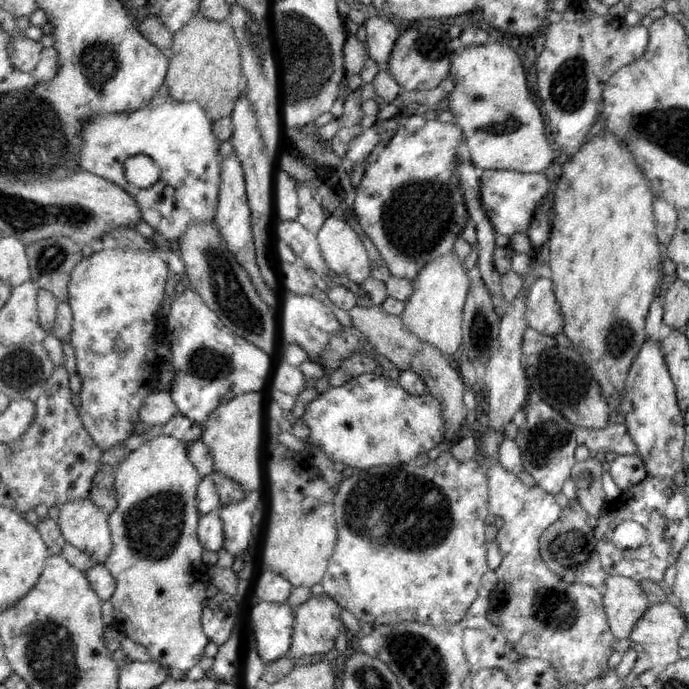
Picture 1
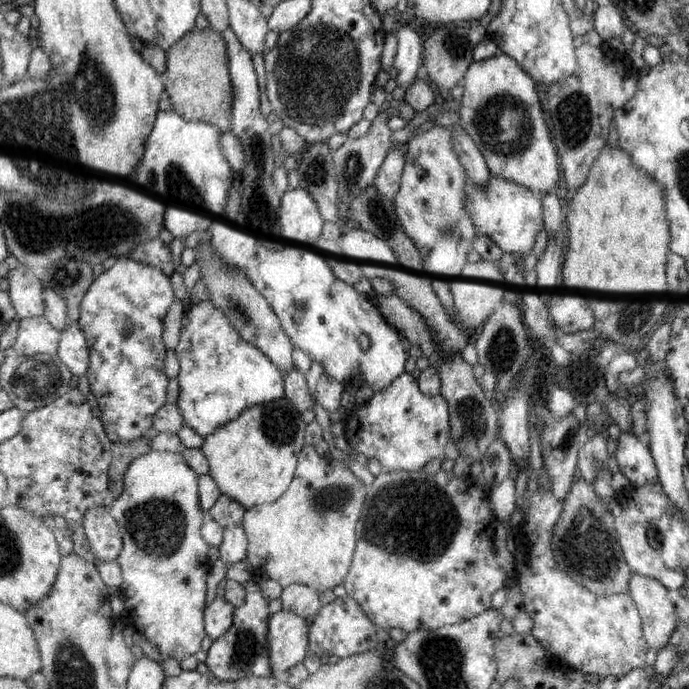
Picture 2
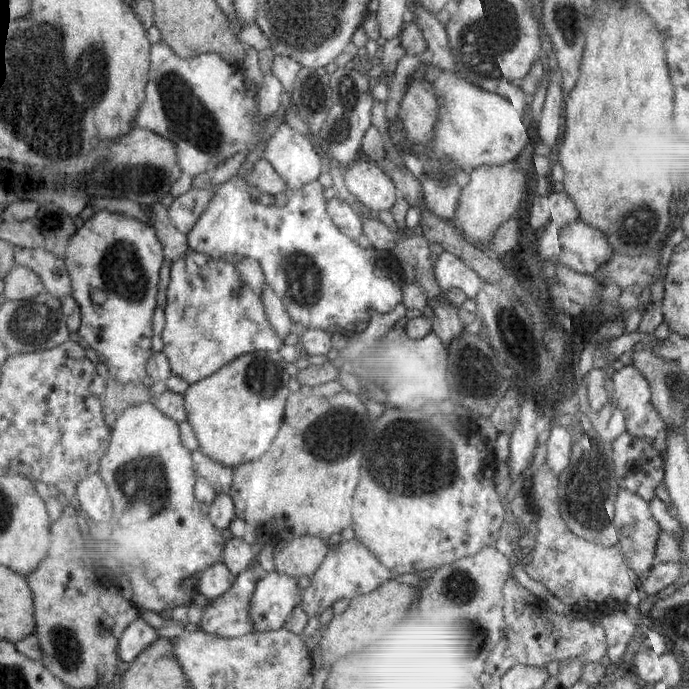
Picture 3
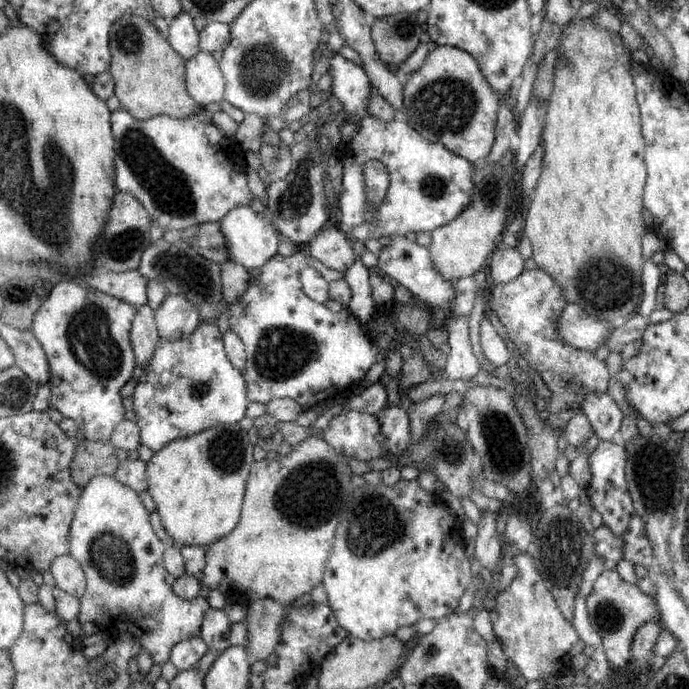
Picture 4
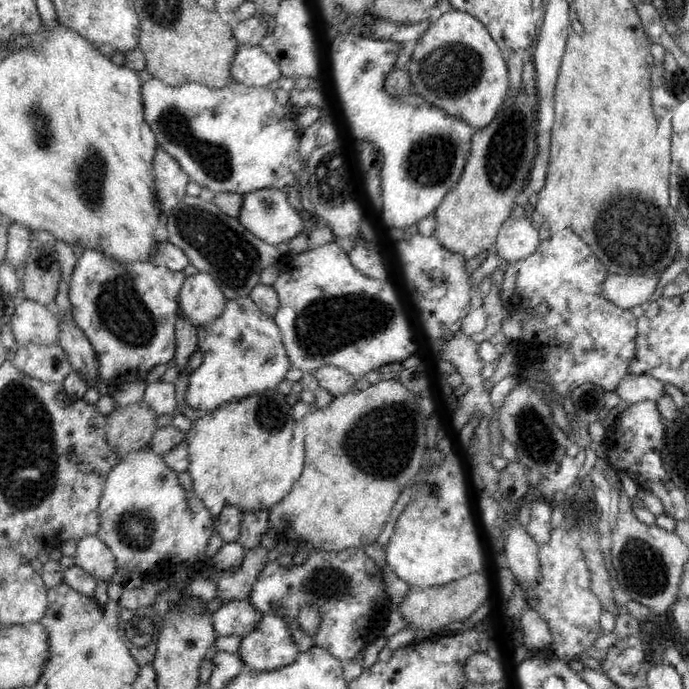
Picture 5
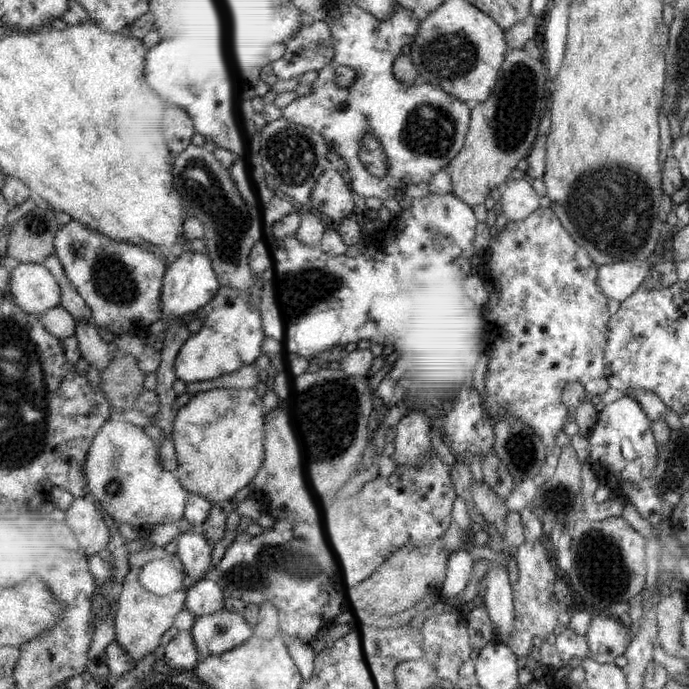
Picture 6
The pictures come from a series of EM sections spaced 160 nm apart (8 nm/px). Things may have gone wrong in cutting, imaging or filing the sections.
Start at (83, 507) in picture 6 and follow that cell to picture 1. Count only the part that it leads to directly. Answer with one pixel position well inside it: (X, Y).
(84, 525)

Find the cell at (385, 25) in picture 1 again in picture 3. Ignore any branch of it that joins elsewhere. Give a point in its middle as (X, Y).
(394, 1)

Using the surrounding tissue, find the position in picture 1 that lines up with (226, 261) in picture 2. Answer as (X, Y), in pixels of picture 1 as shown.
(228, 275)

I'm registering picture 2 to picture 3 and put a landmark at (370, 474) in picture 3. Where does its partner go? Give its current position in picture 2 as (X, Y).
(368, 536)

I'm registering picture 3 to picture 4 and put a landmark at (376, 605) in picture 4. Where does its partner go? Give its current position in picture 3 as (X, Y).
(405, 544)

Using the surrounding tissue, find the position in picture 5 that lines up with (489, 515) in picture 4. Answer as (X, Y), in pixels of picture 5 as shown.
(510, 479)

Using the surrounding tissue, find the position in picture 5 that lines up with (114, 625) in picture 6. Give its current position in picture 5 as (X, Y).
(148, 659)

